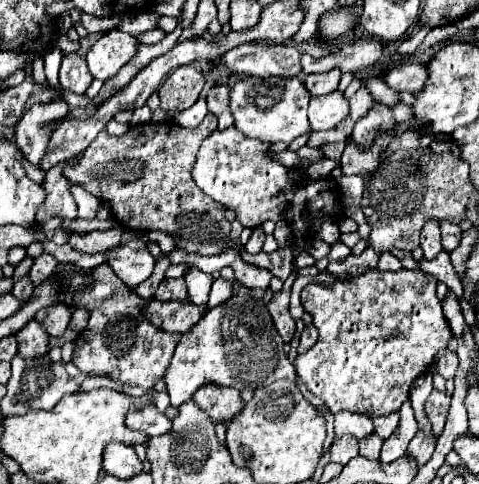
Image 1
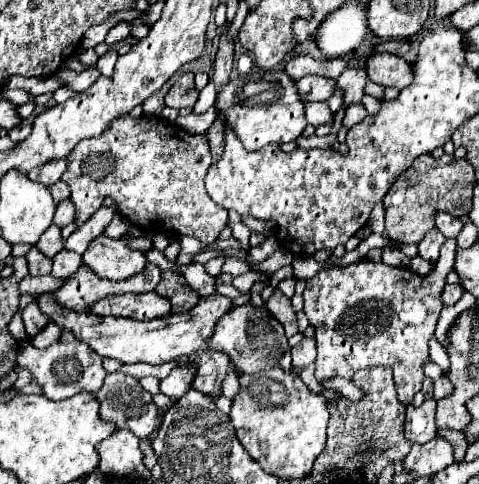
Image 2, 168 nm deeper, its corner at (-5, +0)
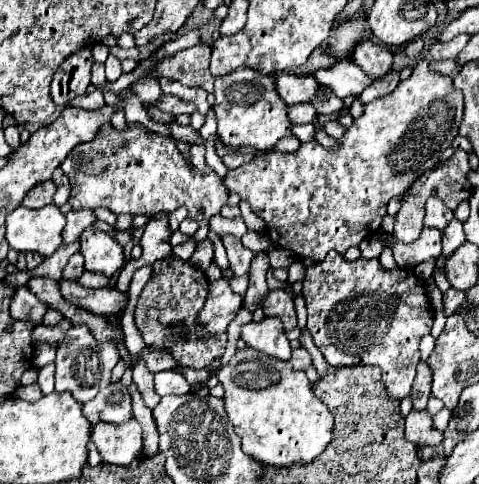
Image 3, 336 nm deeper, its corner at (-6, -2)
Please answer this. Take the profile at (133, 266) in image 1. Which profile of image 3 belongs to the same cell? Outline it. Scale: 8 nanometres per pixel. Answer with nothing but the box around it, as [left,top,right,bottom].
[80,227,124,277]

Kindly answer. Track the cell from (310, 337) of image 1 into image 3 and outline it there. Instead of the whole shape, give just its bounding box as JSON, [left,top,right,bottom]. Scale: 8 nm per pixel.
[290,347,312,371]

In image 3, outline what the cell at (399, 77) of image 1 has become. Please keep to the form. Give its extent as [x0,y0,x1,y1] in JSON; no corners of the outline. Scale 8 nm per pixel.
[352,41,392,77]

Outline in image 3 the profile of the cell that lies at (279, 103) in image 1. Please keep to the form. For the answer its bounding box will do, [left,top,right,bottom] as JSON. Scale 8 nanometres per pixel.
[214,69,292,149]

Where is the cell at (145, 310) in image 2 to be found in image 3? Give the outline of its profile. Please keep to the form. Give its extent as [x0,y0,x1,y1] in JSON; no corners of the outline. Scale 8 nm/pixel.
[60,279,126,315]

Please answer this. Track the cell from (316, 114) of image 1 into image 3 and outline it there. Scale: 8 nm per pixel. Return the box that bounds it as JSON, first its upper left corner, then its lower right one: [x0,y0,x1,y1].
[288,103,316,125]

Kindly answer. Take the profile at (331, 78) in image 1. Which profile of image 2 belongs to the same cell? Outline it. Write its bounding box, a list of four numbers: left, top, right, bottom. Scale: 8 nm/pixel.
[297,77,337,101]

